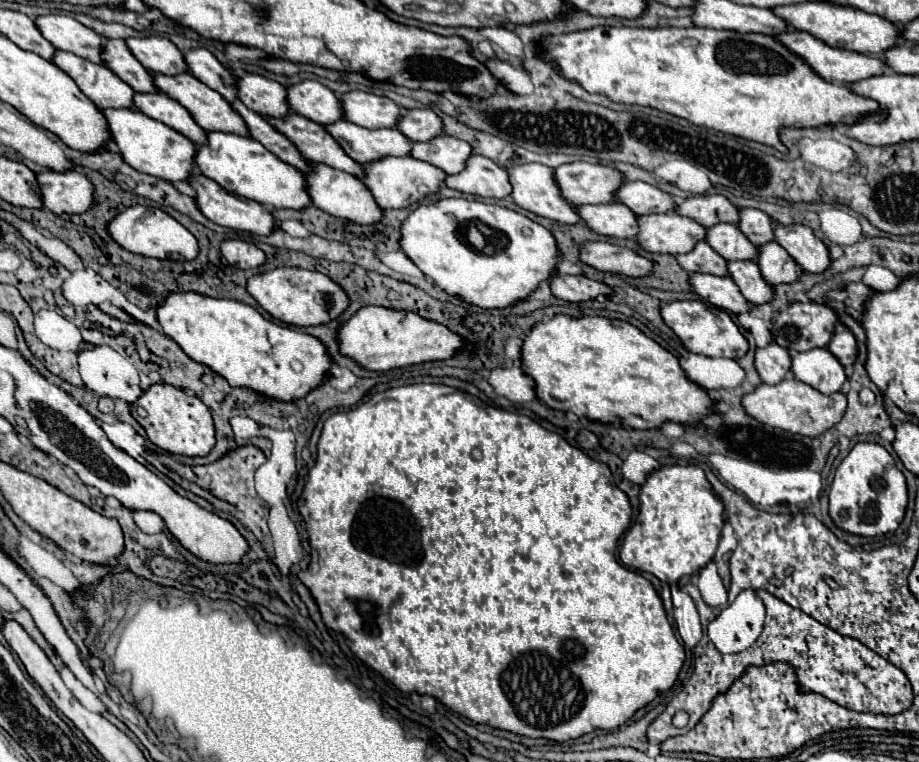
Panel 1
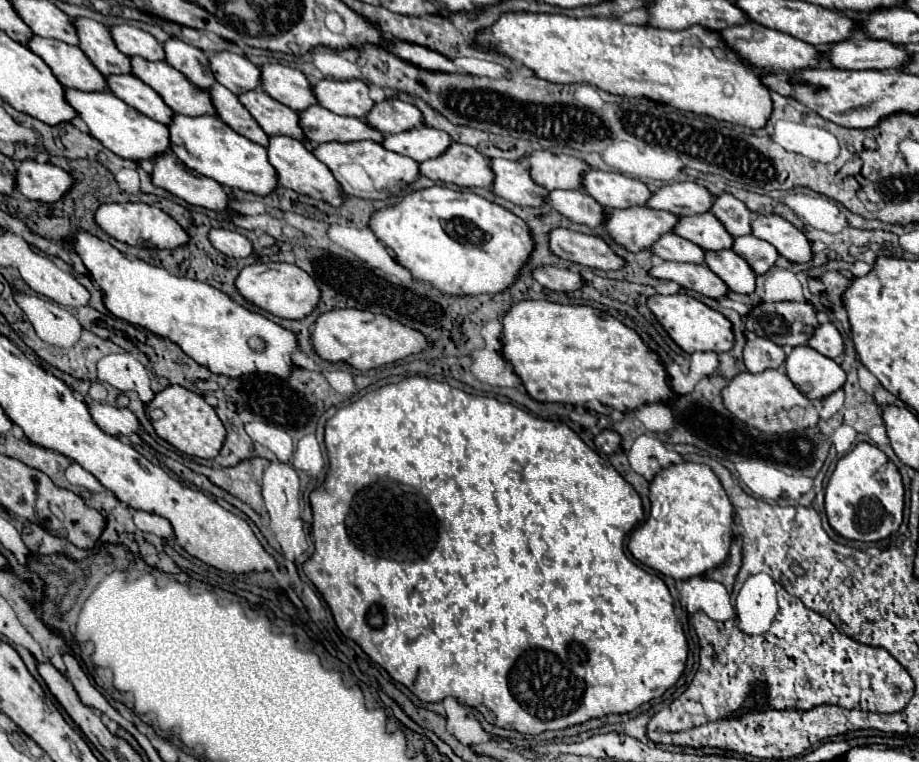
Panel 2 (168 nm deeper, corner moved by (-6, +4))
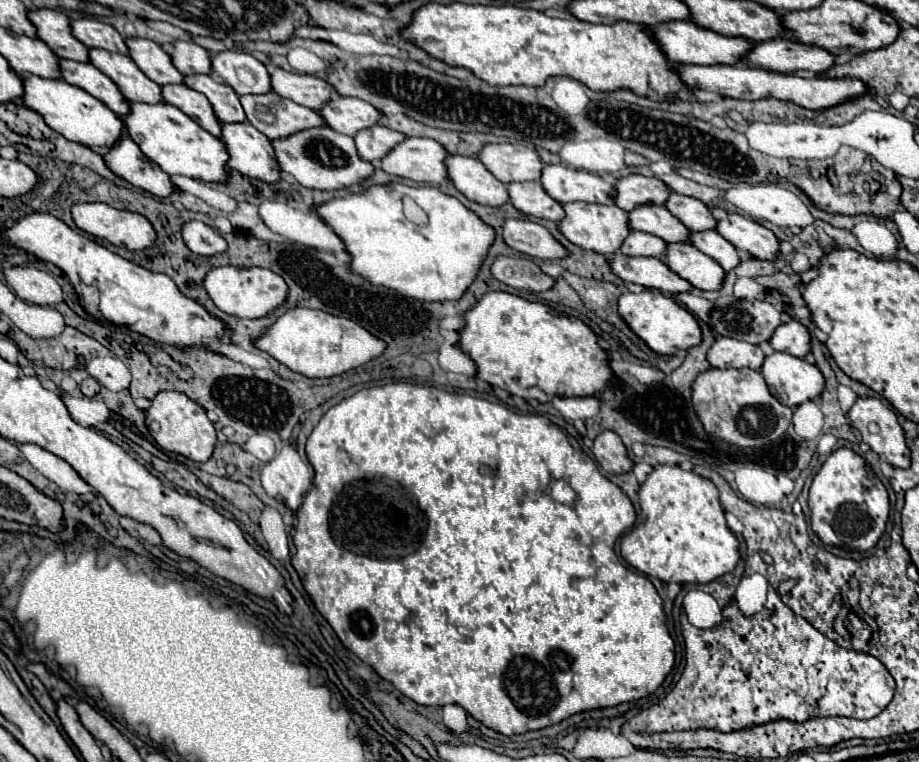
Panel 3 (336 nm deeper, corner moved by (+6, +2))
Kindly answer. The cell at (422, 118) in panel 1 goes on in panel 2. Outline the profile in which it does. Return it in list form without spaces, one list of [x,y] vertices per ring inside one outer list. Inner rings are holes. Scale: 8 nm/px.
[[[386,99],[376,103],[366,121],[384,133],[402,133],[414,127],[422,127],[422,111],[400,99]]]

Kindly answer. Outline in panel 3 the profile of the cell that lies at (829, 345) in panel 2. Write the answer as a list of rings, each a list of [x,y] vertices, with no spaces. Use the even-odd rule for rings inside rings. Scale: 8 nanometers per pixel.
[[[798,321],[778,325],[774,337],[770,337],[768,343],[774,351],[784,351],[794,357],[804,357],[806,353],[810,353],[810,333]]]

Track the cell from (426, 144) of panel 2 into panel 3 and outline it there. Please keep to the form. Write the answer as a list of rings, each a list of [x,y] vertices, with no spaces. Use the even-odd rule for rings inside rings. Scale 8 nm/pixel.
[[[384,125],[366,127],[354,135],[358,157],[362,157],[362,161],[370,161],[370,163],[380,161],[400,141],[404,141],[404,135],[398,131],[392,131]]]

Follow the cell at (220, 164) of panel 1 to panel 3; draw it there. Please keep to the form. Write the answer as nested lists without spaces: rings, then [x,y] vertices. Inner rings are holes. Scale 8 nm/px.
[[[128,101],[130,113],[122,115],[124,133],[140,147],[140,151],[168,175],[184,175],[198,181],[226,181],[226,147],[196,121],[184,115],[178,107],[168,103],[138,103]]]

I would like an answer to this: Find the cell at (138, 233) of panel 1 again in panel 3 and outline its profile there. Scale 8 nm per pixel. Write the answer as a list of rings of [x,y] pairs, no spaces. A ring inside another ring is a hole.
[[[78,203],[78,205],[72,205],[72,219],[74,219],[76,227],[86,231],[88,235],[94,235],[98,239],[108,239],[112,245],[126,247],[130,251],[146,249],[156,239],[156,231],[152,229],[152,225],[148,223],[146,217],[142,217],[138,213],[130,213],[130,211],[118,211],[118,209],[114,209],[106,203]]]

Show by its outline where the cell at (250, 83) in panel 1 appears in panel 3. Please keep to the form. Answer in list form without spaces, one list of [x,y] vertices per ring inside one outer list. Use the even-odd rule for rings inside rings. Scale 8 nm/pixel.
[[[174,41],[172,51],[170,51],[172,65],[182,73],[182,75],[192,75],[192,73],[206,73],[210,75],[210,53],[188,41]]]

